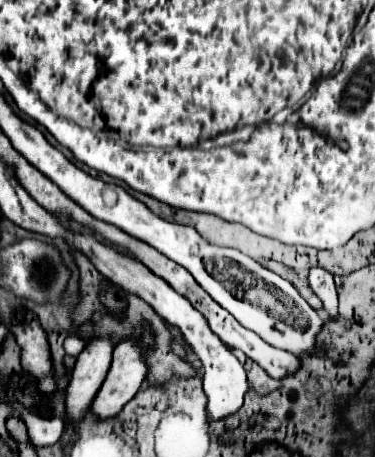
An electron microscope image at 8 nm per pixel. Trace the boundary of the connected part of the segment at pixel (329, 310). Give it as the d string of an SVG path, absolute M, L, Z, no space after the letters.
M313 267L309 271L308 280L313 293L323 303L323 311L325 311L323 315L335 321L337 319L337 289L335 289L334 276L320 267Z

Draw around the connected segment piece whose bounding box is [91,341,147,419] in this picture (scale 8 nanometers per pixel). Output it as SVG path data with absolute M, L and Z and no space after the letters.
M121 341L113 351L109 373L91 403L93 415L97 415L97 419L117 417L143 385L145 373L147 365L139 347L131 341Z

